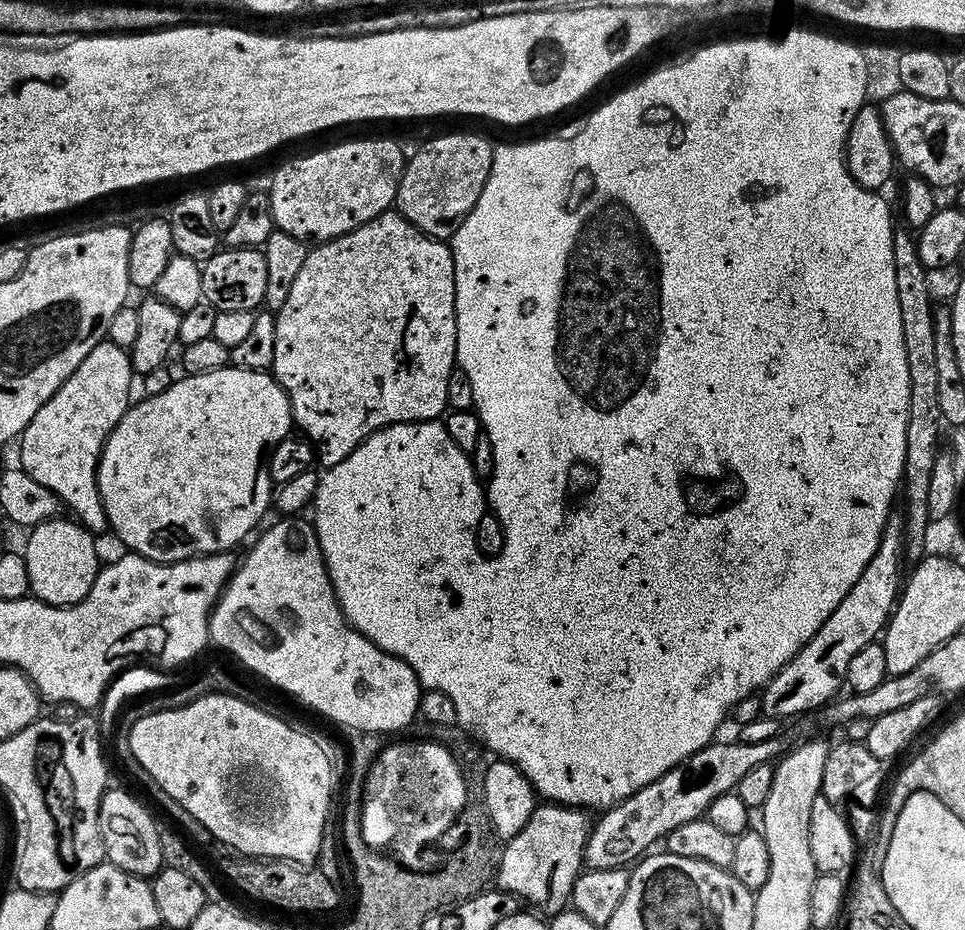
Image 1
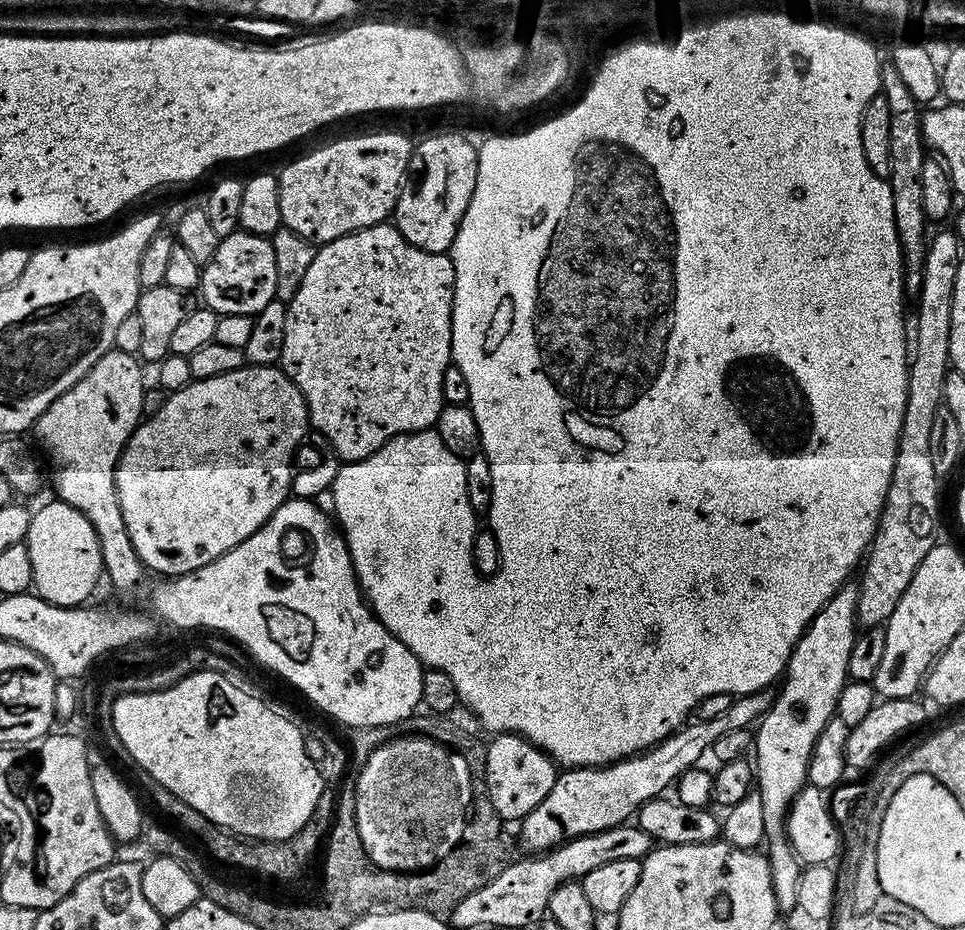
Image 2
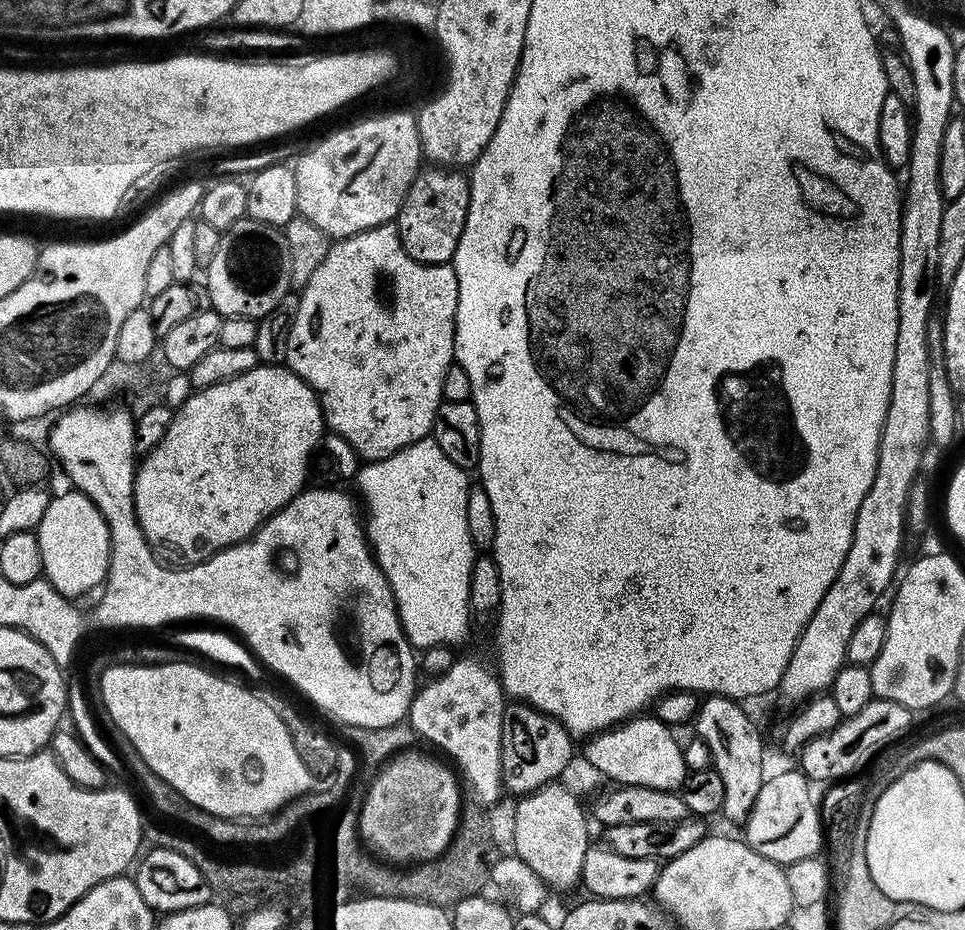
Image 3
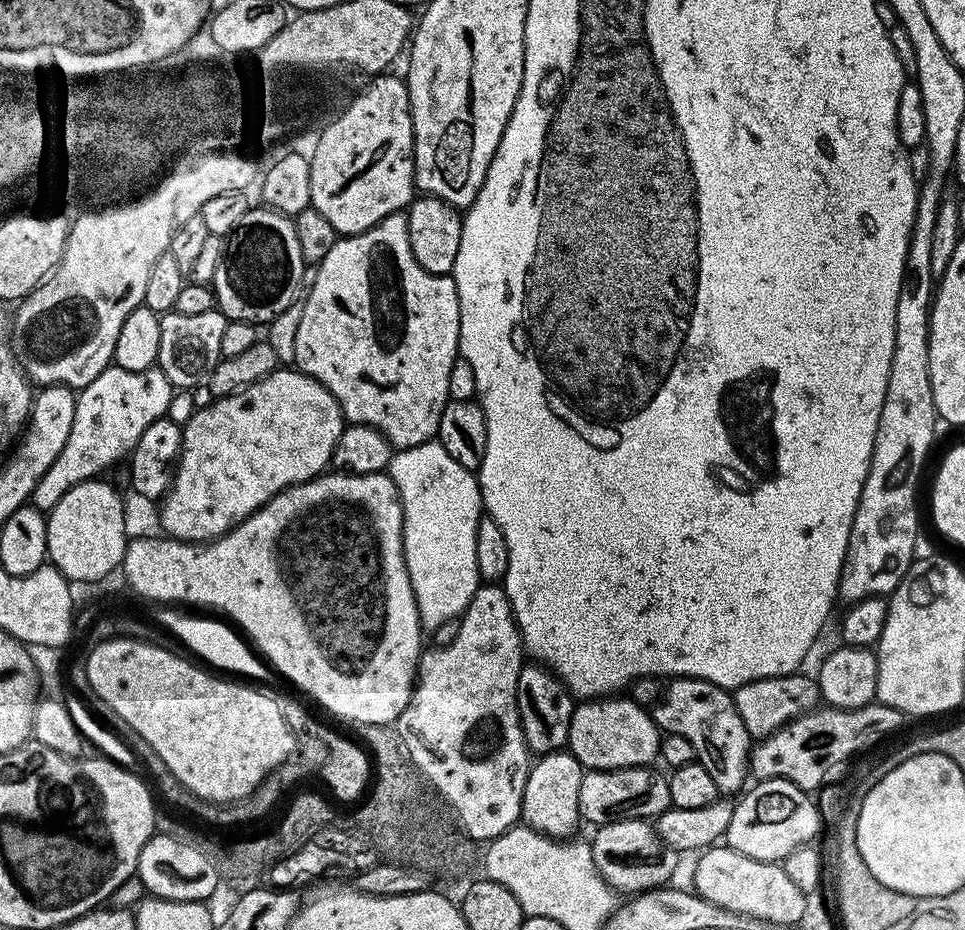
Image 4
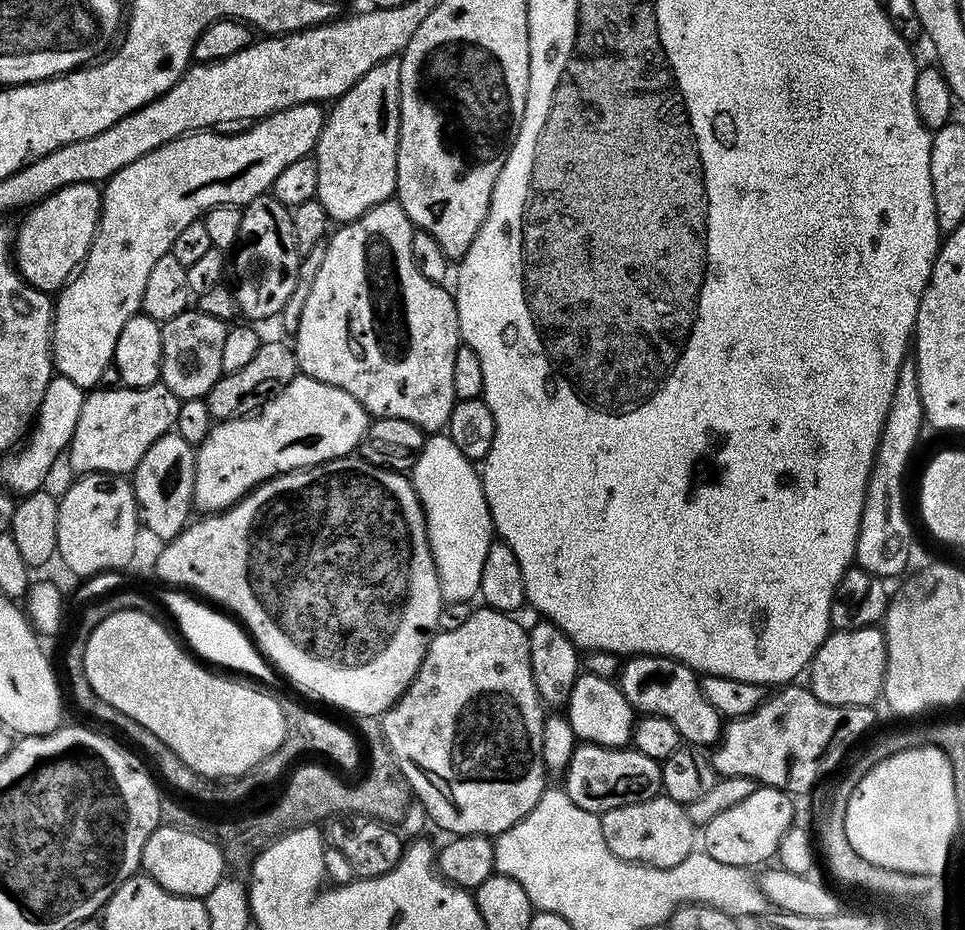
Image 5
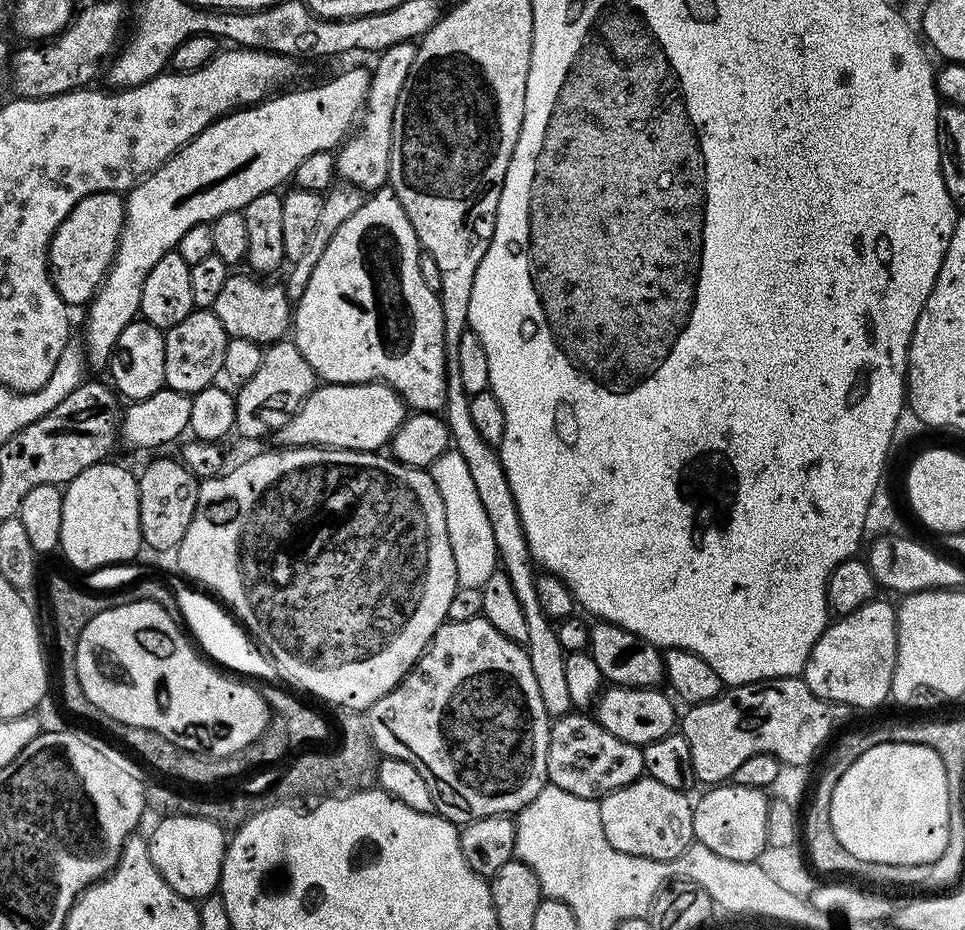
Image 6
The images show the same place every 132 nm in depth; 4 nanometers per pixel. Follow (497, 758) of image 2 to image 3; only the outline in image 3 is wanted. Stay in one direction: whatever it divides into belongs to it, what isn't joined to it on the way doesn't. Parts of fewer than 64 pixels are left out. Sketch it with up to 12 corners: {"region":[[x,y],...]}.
{"region":[[507,705],[502,774],[516,798],[559,781],[574,737],[553,716]]}

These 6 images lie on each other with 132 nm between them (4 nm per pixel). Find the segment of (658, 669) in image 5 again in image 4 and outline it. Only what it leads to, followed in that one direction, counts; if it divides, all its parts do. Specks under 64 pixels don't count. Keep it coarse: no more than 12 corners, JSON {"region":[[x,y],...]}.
{"region":[[667,681],[650,715],[684,736],[721,794],[750,776],[754,741],[729,689]]}

